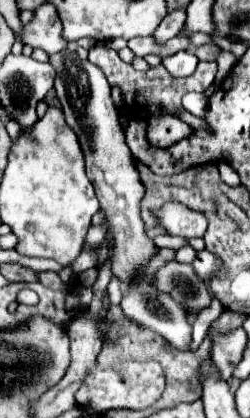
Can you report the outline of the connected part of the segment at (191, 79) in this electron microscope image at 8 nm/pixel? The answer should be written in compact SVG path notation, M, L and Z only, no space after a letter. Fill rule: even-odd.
M94 44L94 48L88 54L88 60L104 72L110 86L122 88L124 102L130 108L130 112L134 112L134 116L150 116L156 112L174 114L174 110L180 106L182 96L186 92L204 92L214 82L214 76L216 76L216 62L198 62L196 72L192 76L186 76L186 78L170 76L162 64L158 64L146 72L138 72L132 68L132 64L122 62L120 56L116 54L116 50L108 48L106 44ZM148 72L156 72L156 74L148 74ZM150 76L152 76L152 80L150 80Z

